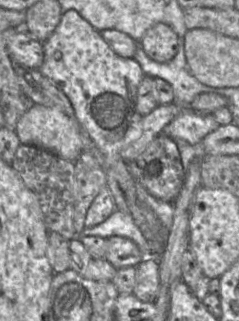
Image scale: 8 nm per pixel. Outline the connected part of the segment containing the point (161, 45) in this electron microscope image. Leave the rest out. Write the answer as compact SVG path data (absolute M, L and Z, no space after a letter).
M157 23L145 32L139 45L149 58L156 62L165 63L177 54L179 38L170 26Z

